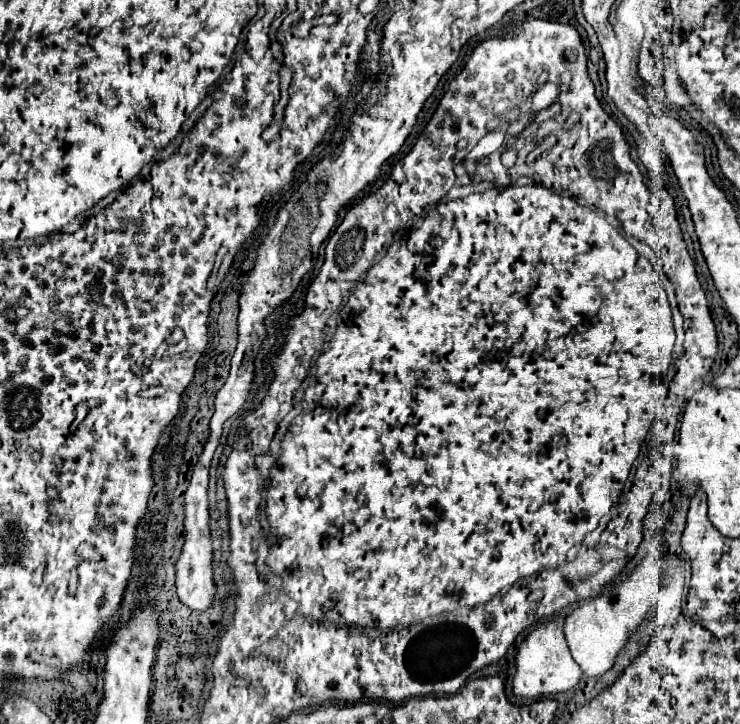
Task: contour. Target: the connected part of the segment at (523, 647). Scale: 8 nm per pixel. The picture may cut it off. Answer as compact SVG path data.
M556 618L538 624L518 648L516 656L516 676L514 676L514 694L522 698L542 698L556 692L566 692L574 688L582 678L582 668L572 660L568 652L568 642L564 640L564 620Z

